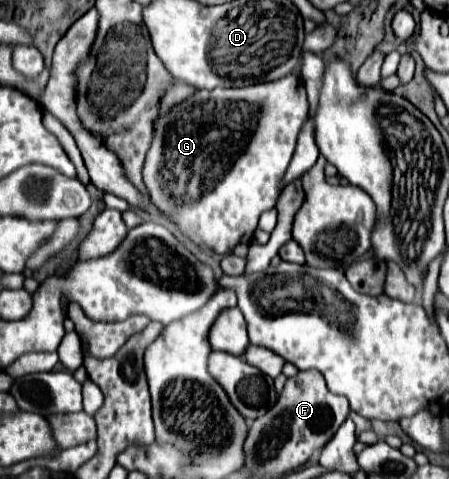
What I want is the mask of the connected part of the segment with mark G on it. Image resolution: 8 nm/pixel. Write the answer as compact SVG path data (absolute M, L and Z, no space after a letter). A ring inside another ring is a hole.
M293 73L279 81L241 89L199 89L181 103L175 103L155 121L153 143L143 163L143 183L153 205L169 215L179 231L197 247L205 245L219 255L227 255L237 243L249 243L259 215L277 203L279 181L289 167L307 111L309 103L303 81Z

